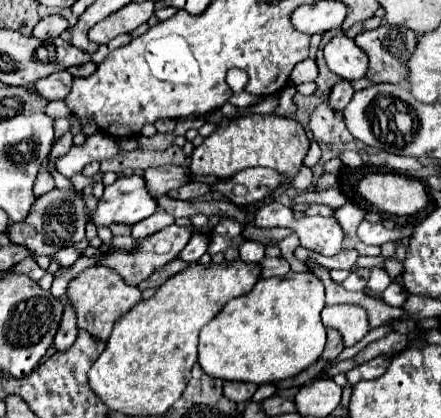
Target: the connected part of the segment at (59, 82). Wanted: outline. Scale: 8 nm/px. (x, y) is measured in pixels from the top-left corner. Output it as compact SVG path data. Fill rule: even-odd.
M65 70L65 72L55 72L45 80L37 80L33 88L41 92L41 96L45 96L47 100L63 100L69 94L71 84L73 84L73 76Z

